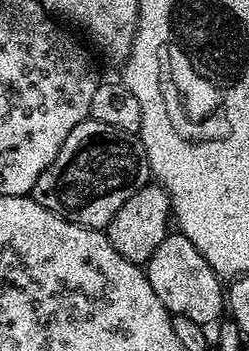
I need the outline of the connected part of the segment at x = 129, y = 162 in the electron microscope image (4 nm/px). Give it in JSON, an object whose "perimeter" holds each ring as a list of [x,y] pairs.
{"perimeter":[[[88,117],[84,123],[79,123],[71,132],[69,137],[57,149],[57,157],[46,169],[39,174],[33,185],[30,198],[37,201],[47,211],[57,213],[62,219],[73,221],[82,227],[94,227],[96,229],[106,228],[113,221],[117,209],[133,197],[133,193],[148,178],[149,168],[145,162],[145,156],[140,144],[128,132],[113,129],[113,125],[105,125],[101,121]]]}

